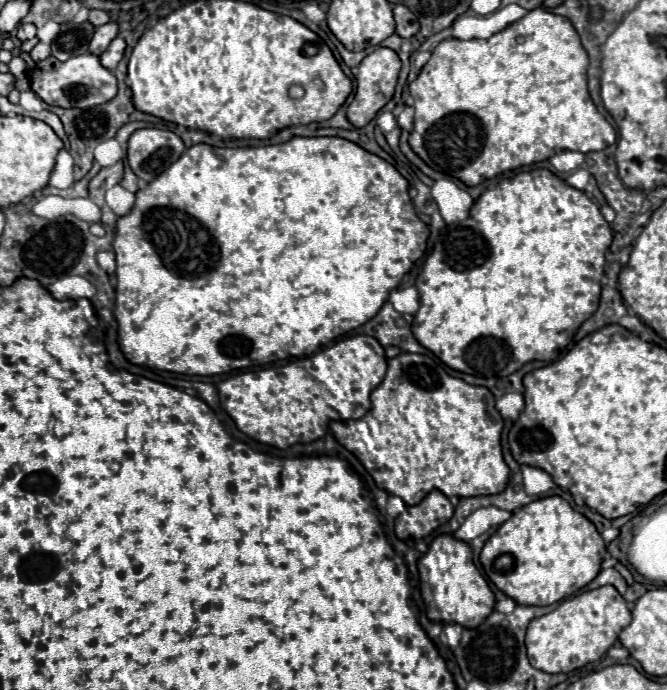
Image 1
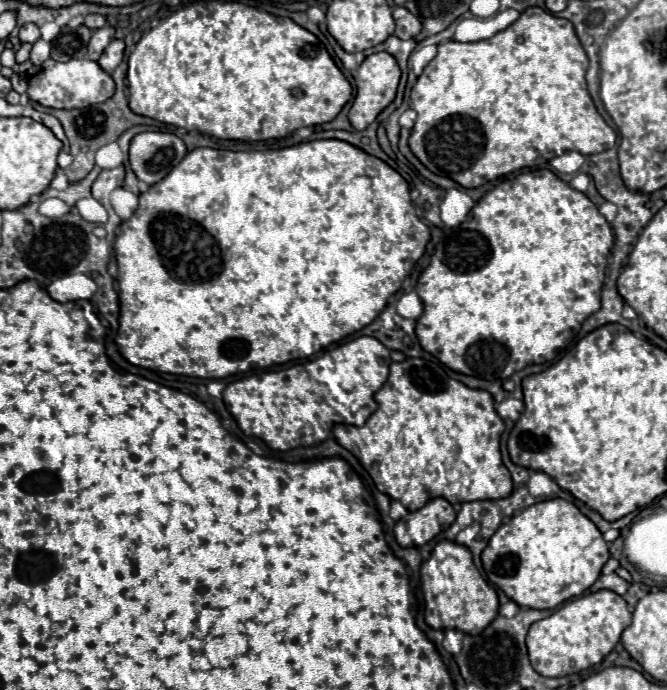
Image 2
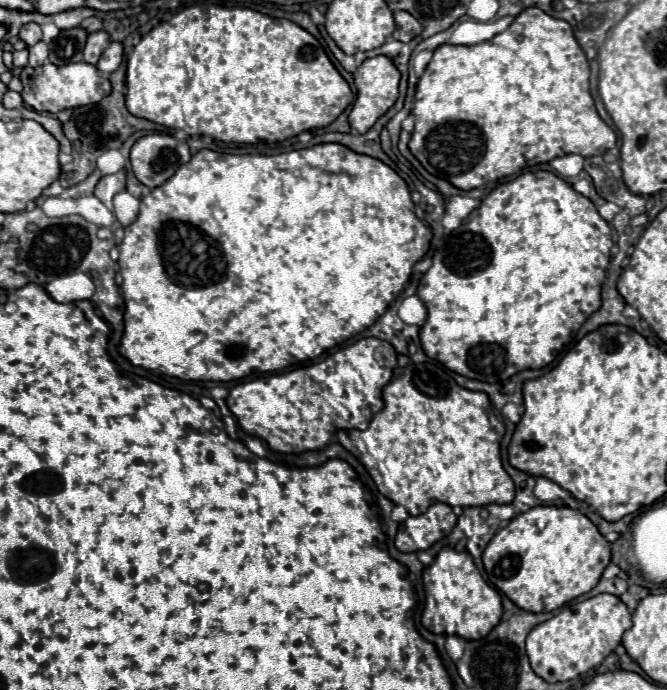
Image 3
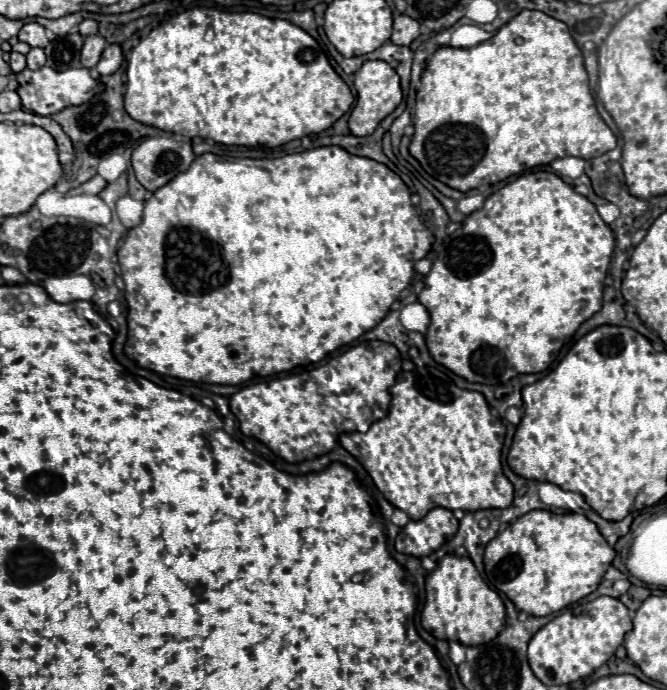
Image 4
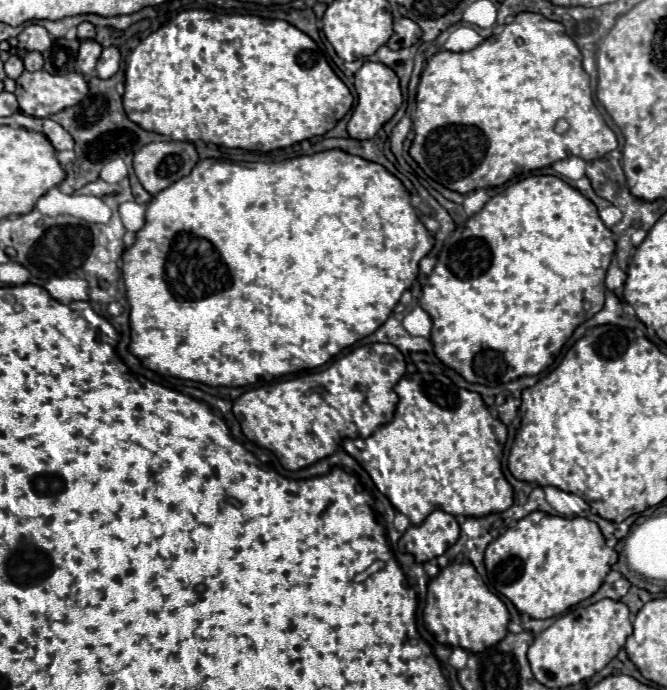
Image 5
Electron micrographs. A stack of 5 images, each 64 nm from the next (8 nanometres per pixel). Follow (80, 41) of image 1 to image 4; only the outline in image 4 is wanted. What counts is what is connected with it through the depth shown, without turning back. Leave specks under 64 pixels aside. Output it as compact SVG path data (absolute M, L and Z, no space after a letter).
M72 32L72 34L66 34L66 36L52 40L46 46L46 56L48 56L46 64L56 70L78 66L82 44L84 44L84 40L78 32Z

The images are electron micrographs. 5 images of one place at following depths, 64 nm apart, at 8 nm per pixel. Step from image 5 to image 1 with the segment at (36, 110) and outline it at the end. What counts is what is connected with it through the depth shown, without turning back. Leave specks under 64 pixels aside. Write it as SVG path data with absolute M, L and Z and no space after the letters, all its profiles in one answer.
M80 54L80 56L72 56L66 62L60 62L54 56L48 56L46 60L38 62L36 68L30 74L30 86L32 90L46 102L52 106L60 106L60 108L92 108L96 104L104 104L108 100L112 100L118 92L116 86L116 76L102 66L100 56L96 54Z

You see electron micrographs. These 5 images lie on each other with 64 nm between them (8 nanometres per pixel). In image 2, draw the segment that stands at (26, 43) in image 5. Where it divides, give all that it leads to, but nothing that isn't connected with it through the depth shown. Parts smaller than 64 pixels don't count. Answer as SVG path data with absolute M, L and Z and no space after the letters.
M24 24L22 28L20 28L20 42L36 42L38 38L40 38L40 32L38 32L38 26L36 24Z

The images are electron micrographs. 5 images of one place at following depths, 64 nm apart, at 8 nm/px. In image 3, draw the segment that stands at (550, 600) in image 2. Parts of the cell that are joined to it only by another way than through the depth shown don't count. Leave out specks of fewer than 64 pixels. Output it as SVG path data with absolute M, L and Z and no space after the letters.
M534 506L498 530L486 546L484 570L500 592L528 612L552 612L590 592L610 564L610 544L598 528L568 506Z

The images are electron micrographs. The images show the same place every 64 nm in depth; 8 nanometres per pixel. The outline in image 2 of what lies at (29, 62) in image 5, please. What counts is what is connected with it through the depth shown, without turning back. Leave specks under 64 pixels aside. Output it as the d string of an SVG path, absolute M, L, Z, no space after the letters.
M38 40L30 52L30 60L34 66L40 66L50 56L50 44L44 40Z

